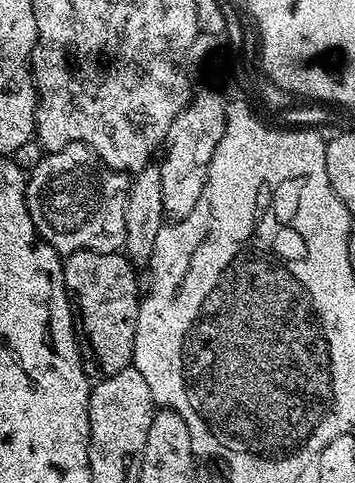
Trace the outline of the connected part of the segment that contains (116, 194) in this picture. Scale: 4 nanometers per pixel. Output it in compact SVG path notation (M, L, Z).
M81 141L45 152L42 163L26 177L26 207L34 227L50 247L62 255L89 249L114 253L124 248L126 205L130 177L112 169L88 145Z

